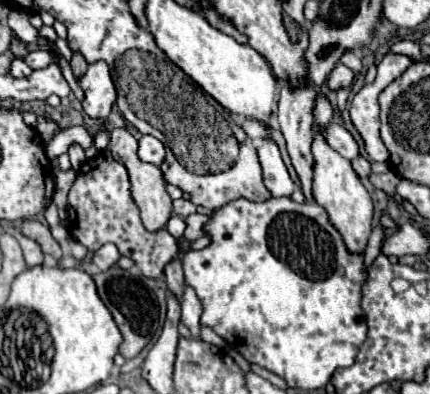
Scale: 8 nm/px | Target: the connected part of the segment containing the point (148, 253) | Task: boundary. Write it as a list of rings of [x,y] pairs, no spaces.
[[[102,151],[92,161],[86,161],[76,175],[68,195],[68,233],[90,251],[100,249],[104,243],[114,243],[120,255],[134,261],[142,275],[158,279],[164,273],[164,265],[178,255],[176,239],[166,231],[148,231],[140,221],[140,211],[130,197],[128,171],[108,153]]]

